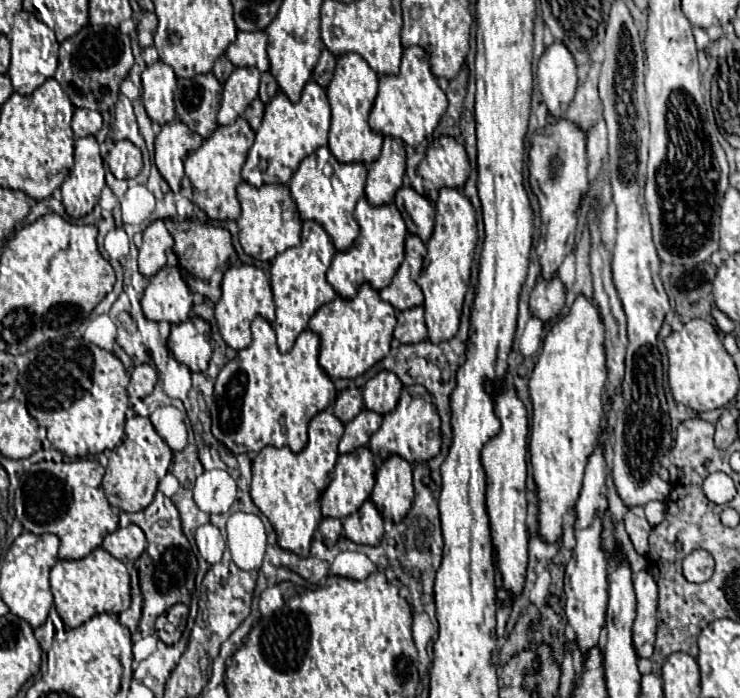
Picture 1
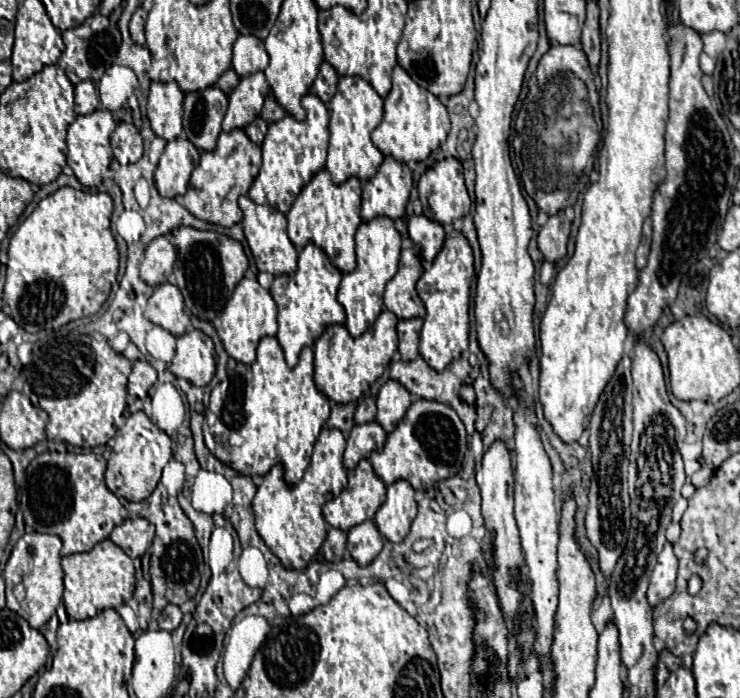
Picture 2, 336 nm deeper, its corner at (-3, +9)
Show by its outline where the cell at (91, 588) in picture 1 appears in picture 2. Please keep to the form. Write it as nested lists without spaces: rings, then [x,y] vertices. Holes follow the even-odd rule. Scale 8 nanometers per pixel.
[[[112,540],[96,544],[90,552],[70,554],[61,560],[64,568],[64,593],[61,603],[71,619],[86,620],[106,608],[126,604],[134,594],[136,578],[133,560],[130,560]]]

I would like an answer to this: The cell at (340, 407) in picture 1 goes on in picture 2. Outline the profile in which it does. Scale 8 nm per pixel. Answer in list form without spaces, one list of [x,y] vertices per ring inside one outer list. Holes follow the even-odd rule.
[[[364,396],[358,400],[358,406],[356,406],[356,424],[366,424],[366,422],[372,422],[376,418],[376,400],[372,396]]]

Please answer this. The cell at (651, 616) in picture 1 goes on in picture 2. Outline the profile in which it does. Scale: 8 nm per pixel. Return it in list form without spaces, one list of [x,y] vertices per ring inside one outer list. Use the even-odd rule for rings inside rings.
[[[666,544],[662,554],[658,556],[658,564],[650,576],[650,588],[648,588],[648,600],[652,606],[660,604],[674,592],[674,582],[676,582],[676,570],[678,570],[678,560],[672,552],[672,546]]]

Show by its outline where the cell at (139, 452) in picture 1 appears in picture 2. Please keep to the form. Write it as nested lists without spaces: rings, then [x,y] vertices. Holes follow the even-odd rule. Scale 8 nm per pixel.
[[[136,412],[114,436],[114,448],[107,460],[105,483],[118,498],[126,498],[130,502],[146,500],[160,482],[162,468],[168,464],[170,458],[172,442],[168,434],[164,434],[156,424],[152,424],[144,412]]]

